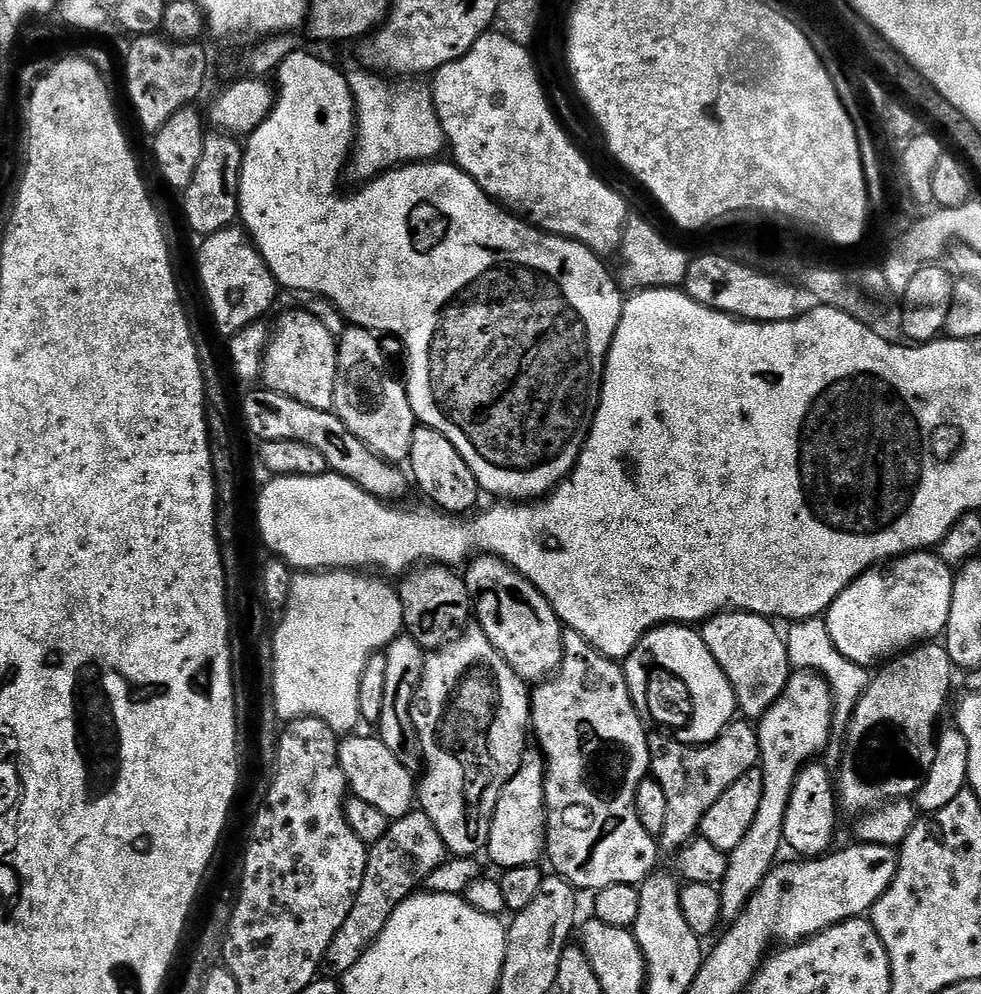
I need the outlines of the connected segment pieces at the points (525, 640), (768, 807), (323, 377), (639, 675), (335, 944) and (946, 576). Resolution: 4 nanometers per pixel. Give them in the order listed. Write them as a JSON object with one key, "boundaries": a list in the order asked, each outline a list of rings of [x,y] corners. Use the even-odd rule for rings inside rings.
{"boundaries":[[[[487,554],[475,557],[463,569],[462,575],[468,597],[472,599],[474,605],[475,623],[476,620],[480,623],[477,624],[479,631],[484,632],[494,650],[512,667],[514,674],[525,682],[543,682],[553,675],[564,657],[565,629],[543,594],[521,572],[513,570],[507,562]]],[[[793,671],[786,682],[786,690],[770,710],[758,721],[760,734],[760,763],[762,774],[762,802],[750,830],[746,830],[742,842],[727,853],[728,865],[724,879],[718,887],[722,900],[721,917],[731,922],[748,903],[748,897],[762,886],[777,863],[776,855],[784,844],[782,826],[792,784],[805,764],[815,761],[823,753],[831,736],[833,713],[832,691],[827,681],[817,672]]],[[[310,311],[286,313],[276,328],[274,324],[268,338],[268,349],[260,371],[263,387],[270,392],[286,394],[286,398],[294,398],[294,402],[302,402],[302,406],[333,411],[338,374],[337,343],[337,337],[332,336]]],[[[661,624],[659,628],[652,628],[638,642],[628,659],[623,661],[626,686],[642,718],[650,717],[647,706],[647,672],[653,665],[681,679],[692,699],[692,718],[684,728],[675,729],[675,739],[684,744],[708,744],[718,739],[724,733],[724,727],[737,719],[736,695],[730,686],[730,680],[726,678],[722,666],[714,662],[714,654],[710,654],[706,642],[695,627],[687,624]]],[[[413,810],[402,818],[389,823],[386,834],[377,844],[368,850],[366,874],[362,874],[362,886],[358,886],[358,894],[354,898],[354,906],[350,906],[350,914],[346,914],[346,922],[334,934],[330,946],[324,955],[322,972],[328,978],[342,978],[366,954],[366,950],[382,934],[386,922],[390,922],[390,914],[407,898],[413,895],[425,883],[428,875],[450,856],[442,842],[438,830],[425,812]]],[[[931,551],[910,552],[906,556],[897,556],[896,559],[887,561],[882,564],[867,568],[865,572],[856,579],[853,584],[846,586],[846,590],[842,590],[842,594],[838,594],[838,598],[834,598],[834,602],[828,607],[826,613],[826,621],[829,628],[830,638],[833,639],[834,646],[850,660],[852,663],[863,666],[871,666],[875,660],[879,662],[887,661],[889,658],[895,658],[925,642],[932,642],[943,633],[946,622],[950,618],[950,602],[952,601],[952,581],[954,579],[953,569],[944,564],[939,555],[933,554]]]]}

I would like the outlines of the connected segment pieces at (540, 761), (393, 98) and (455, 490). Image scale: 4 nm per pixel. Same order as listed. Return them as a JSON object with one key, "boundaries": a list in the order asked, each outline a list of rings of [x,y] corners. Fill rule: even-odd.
{"boundaries":[[[[532,751],[525,755],[518,774],[506,782],[490,822],[486,856],[500,870],[536,864],[539,856],[541,859],[546,852],[548,813],[544,810],[544,758],[539,751]]],[[[368,70],[359,71],[348,76],[352,100],[356,103],[356,139],[350,172],[352,168],[360,182],[367,182],[381,172],[405,164],[435,161],[439,157],[436,155],[445,151],[446,141],[432,104],[431,91],[427,87],[411,88],[408,84],[391,88],[379,75]]],[[[416,427],[406,464],[407,467],[412,467],[410,476],[415,487],[417,484],[440,511],[449,514],[468,514],[477,507],[475,504],[479,502],[480,496],[482,497],[480,484],[474,478],[474,470],[466,466],[462,454],[454,450],[454,445],[450,443],[450,438],[446,438],[446,434],[438,434],[438,430],[433,428]]]]}

